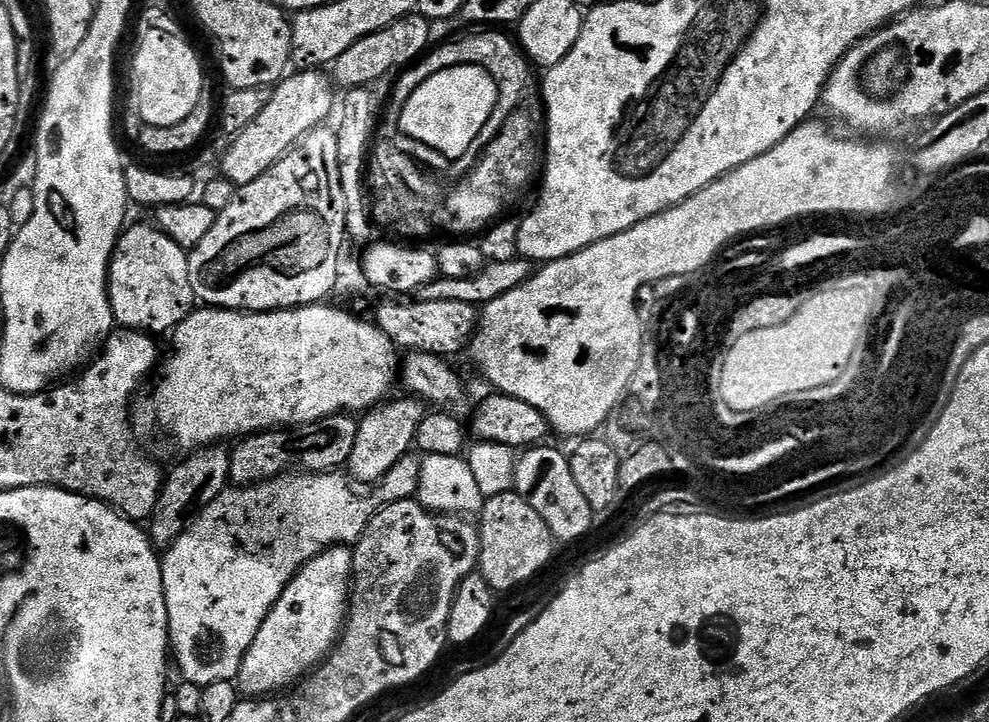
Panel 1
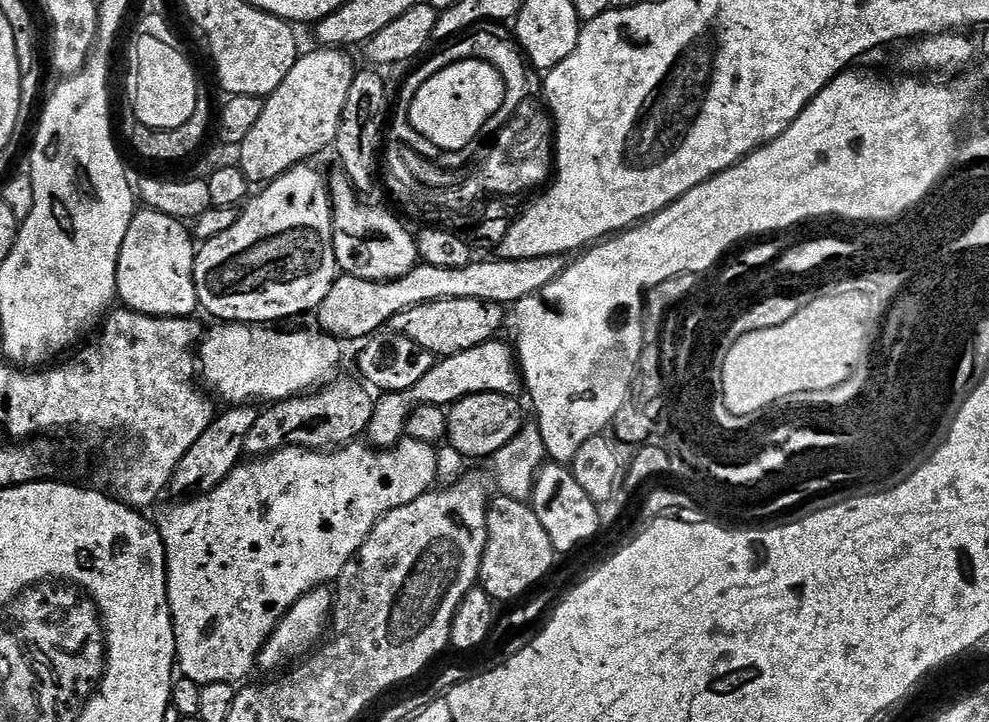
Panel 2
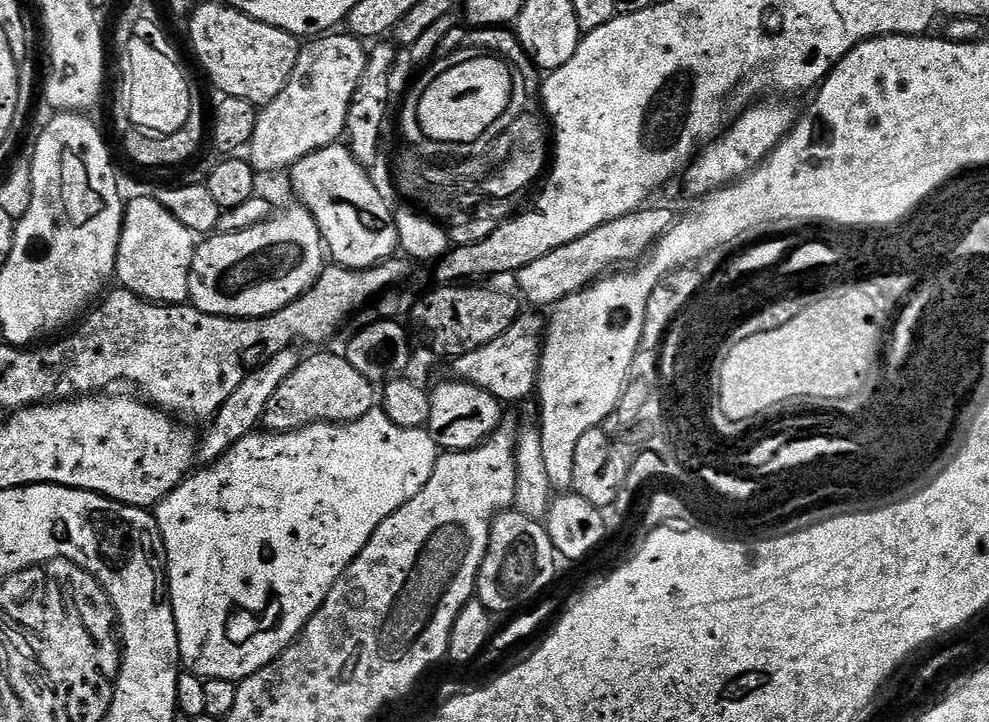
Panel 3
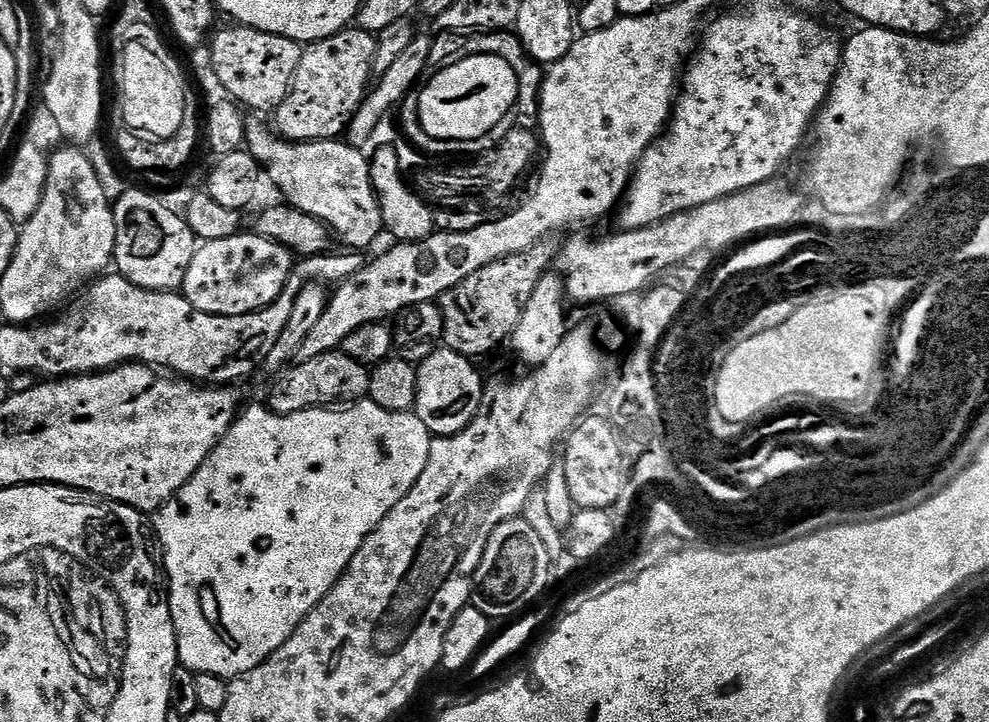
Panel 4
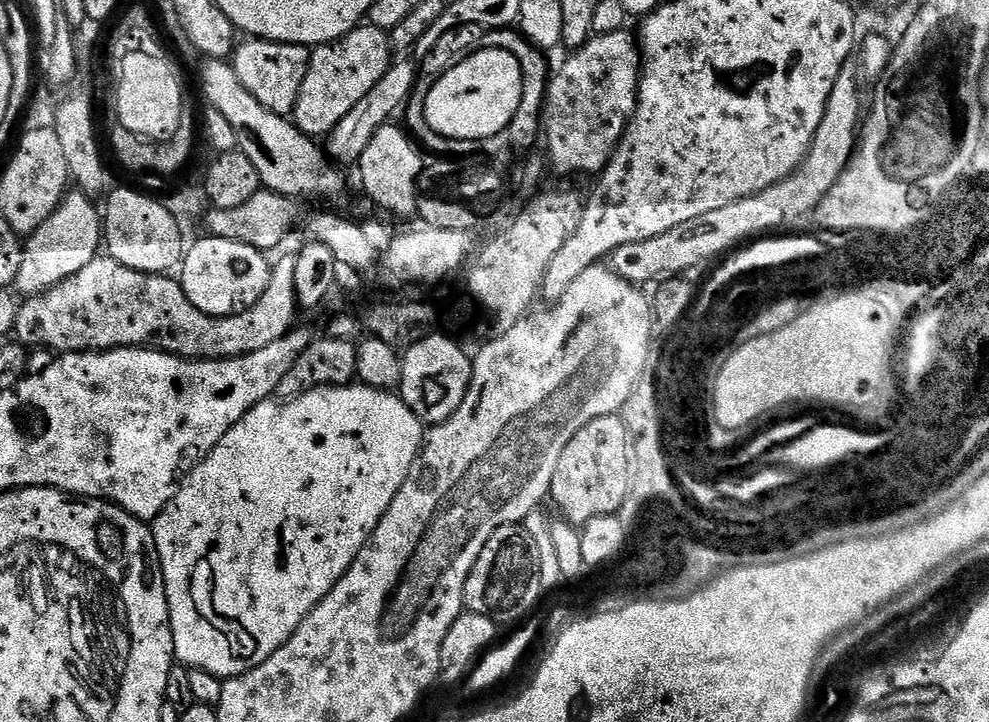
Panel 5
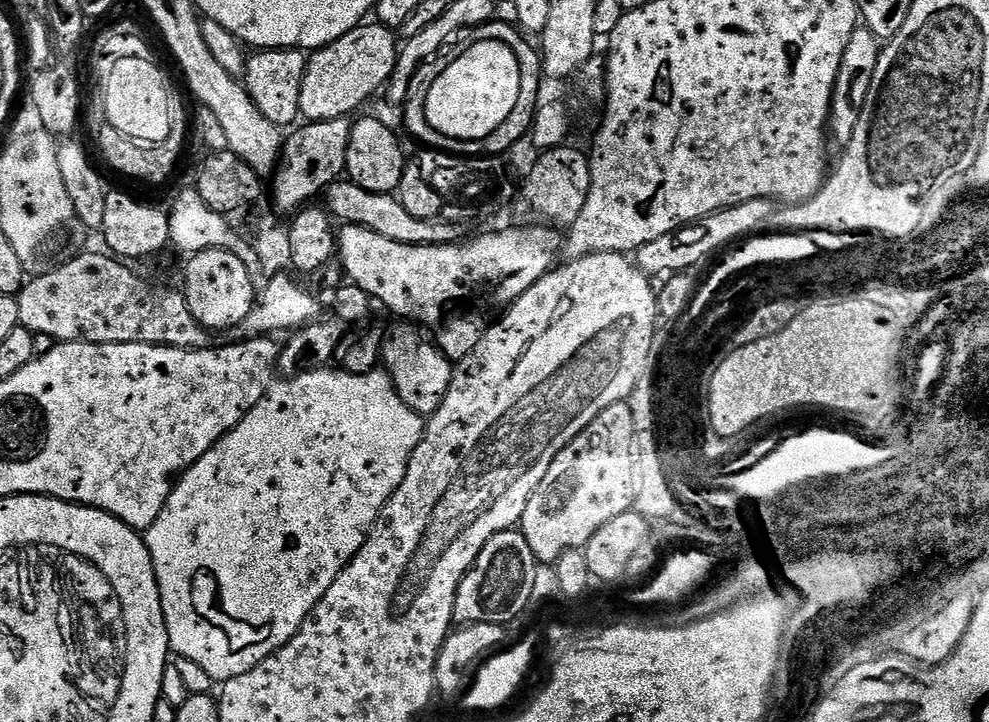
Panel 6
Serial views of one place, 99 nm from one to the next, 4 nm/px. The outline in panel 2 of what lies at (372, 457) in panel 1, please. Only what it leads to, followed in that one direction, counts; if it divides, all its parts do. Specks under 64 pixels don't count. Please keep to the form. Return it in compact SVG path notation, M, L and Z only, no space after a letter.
M493 338L484 344L470 346L470 350L439 357L430 372L414 386L401 392L383 393L376 400L374 414L370 418L370 426L366 433L367 443L377 450L392 448L395 444L399 444L405 439L404 431L408 415L417 404L447 409L470 394L506 394L519 397L522 392L522 377L516 353L507 339L504 339L505 341L500 339Z

